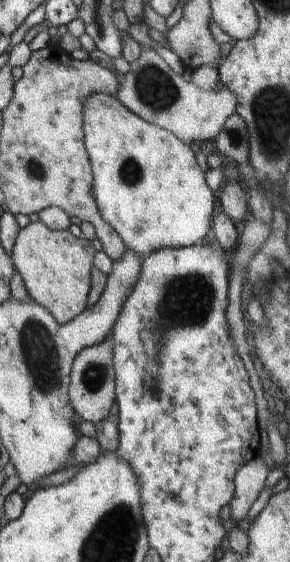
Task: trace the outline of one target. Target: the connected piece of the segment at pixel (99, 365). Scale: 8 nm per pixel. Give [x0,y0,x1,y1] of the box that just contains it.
[68,333,116,423]

